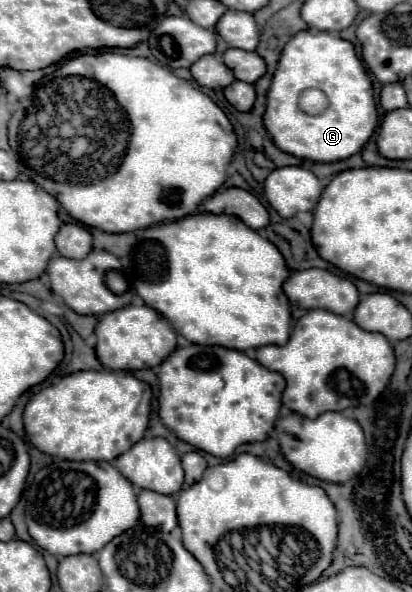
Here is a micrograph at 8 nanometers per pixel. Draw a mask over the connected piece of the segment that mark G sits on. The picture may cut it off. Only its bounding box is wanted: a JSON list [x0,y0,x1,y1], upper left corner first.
[263,29,378,163]

